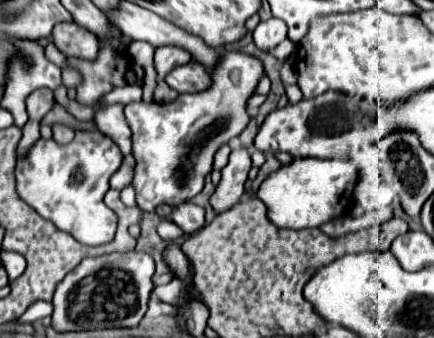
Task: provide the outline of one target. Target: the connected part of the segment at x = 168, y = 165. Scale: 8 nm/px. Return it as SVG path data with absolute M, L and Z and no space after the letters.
M222 49L218 65L220 67L212 71L212 87L202 93L178 95L178 99L168 105L156 101L152 103L138 101L124 107L126 123L132 129L132 155L136 159L136 173L134 173L132 187L136 189L136 203L142 211L154 211L162 203L176 207L196 197L204 187L206 175L212 171L214 153L218 151L218 147L230 143L248 125L250 117L246 113L246 99L254 93L258 81L264 77L264 65L260 59L252 55L240 51L226 51L226 49Z

